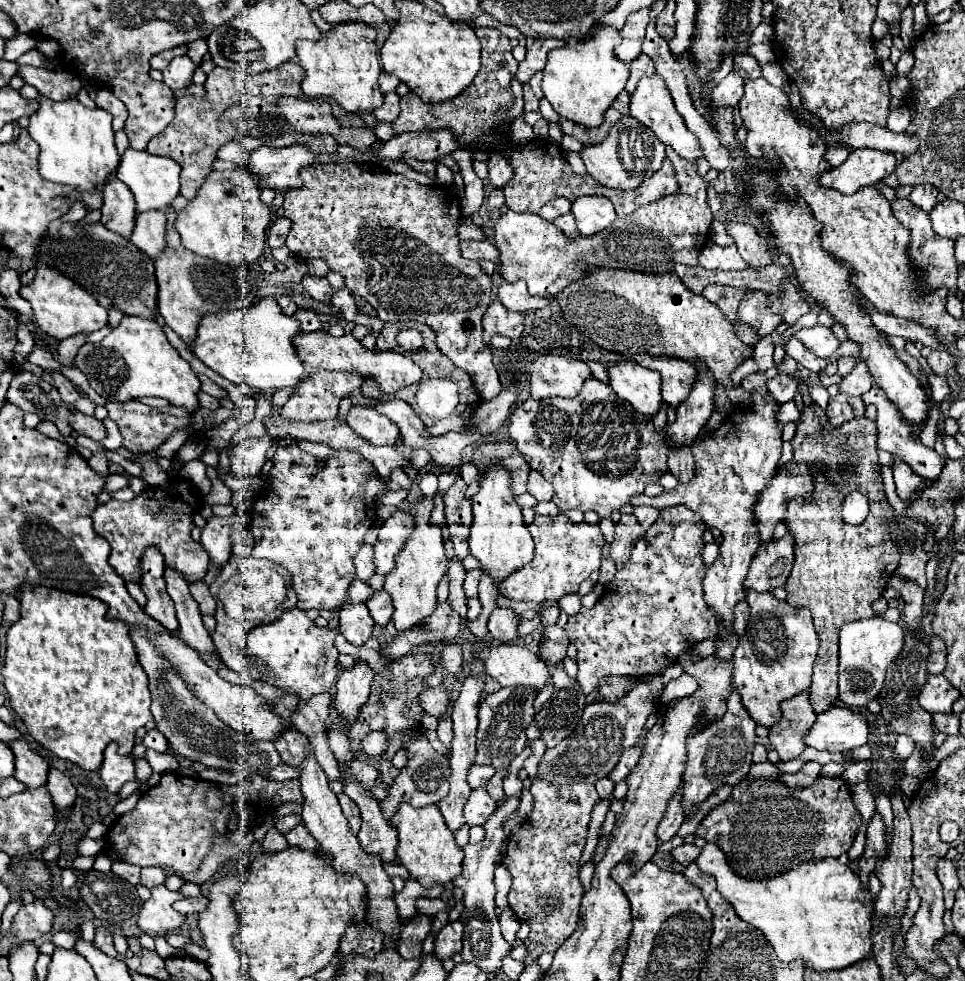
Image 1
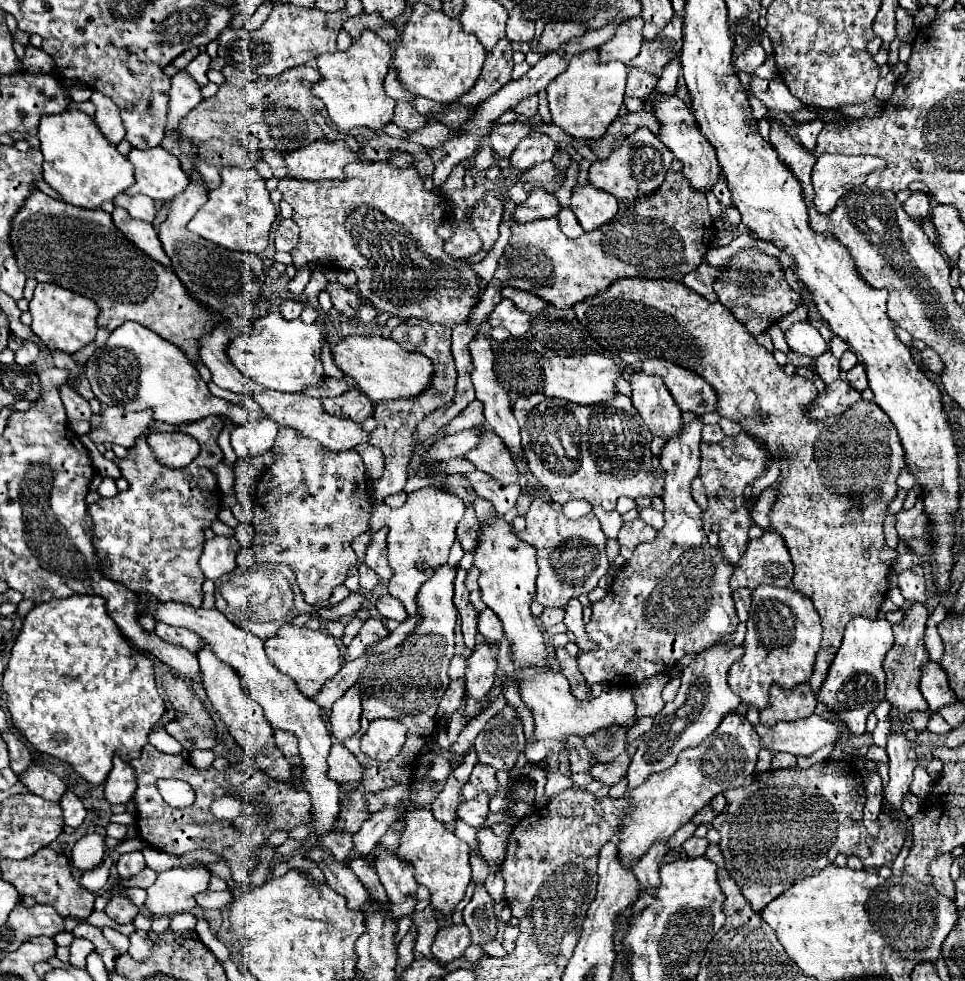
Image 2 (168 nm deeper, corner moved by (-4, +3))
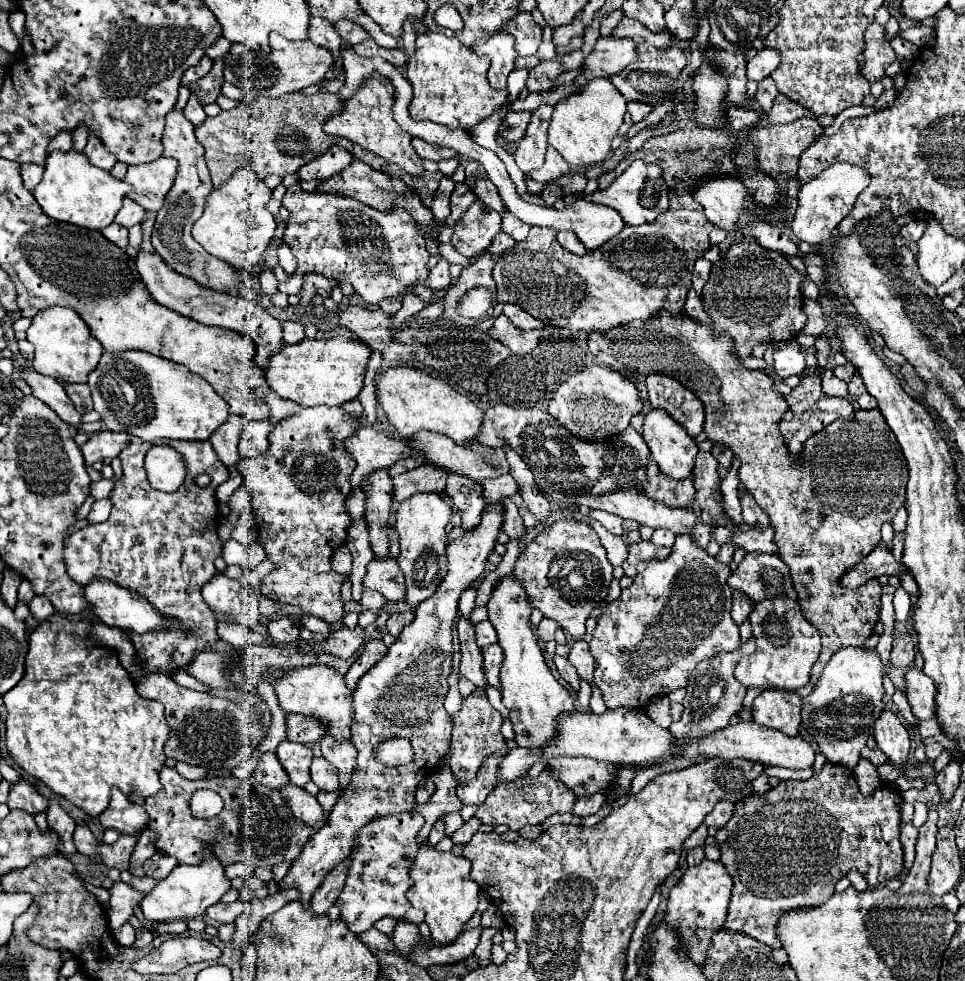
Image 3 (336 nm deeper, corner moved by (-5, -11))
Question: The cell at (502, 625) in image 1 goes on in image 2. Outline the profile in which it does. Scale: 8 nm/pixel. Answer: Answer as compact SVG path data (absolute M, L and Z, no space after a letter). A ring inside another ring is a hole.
M484 609L478 615L478 633L484 635L488 641L502 641L502 625L500 619L496 617L496 613L492 613L490 609Z

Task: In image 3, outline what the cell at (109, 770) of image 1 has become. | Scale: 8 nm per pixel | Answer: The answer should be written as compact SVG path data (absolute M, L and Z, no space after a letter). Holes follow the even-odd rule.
M113 789L109 807L99 815L99 819L103 827L115 827L119 833L135 835L139 829L145 829L149 817L141 805L135 805L119 789Z

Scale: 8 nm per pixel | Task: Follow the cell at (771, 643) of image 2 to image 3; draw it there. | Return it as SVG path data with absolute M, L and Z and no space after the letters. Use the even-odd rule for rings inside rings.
M787 597L763 599L753 607L749 621L757 649L735 667L735 679L745 687L773 687L783 691L805 687L809 683L811 667L819 657L821 637L819 631L803 617L799 603Z

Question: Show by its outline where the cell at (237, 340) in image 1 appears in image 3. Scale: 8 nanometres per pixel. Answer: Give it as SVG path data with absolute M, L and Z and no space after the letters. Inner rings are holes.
M333 337L333 339L303 339L301 343L283 343L277 353L269 357L265 381L273 393L283 399L295 401L301 407L329 405L337 407L359 395L363 387L365 367L371 351L363 341Z

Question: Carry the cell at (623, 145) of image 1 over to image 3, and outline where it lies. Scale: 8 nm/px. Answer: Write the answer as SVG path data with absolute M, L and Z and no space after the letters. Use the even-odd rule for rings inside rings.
M633 161L607 189L599 189L591 195L585 195L591 203L601 203L607 207L613 207L627 225L643 225L649 221L655 221L661 211L669 205L667 199L667 183L663 179L663 169L657 163L645 163L645 161Z

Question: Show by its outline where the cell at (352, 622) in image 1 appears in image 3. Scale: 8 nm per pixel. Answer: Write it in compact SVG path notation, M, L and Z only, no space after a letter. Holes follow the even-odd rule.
M371 639L371 641L365 645L363 653L359 655L359 659L357 659L357 661L351 665L351 669L347 671L347 675L345 675L347 687L353 691L353 687L357 685L357 679L361 679L361 675L365 675L365 671L369 671L369 667L373 667L385 653L387 653L385 643L383 643L381 639Z

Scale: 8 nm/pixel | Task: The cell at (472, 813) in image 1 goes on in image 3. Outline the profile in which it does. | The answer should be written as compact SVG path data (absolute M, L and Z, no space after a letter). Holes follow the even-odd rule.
M471 817L461 829L457 829L453 835L451 835L451 841L453 843L469 843L473 839L473 835L479 831L481 827L481 821L477 817Z

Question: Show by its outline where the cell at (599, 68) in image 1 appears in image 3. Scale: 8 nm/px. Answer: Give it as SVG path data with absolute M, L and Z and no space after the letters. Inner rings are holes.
M593 79L583 85L579 93L571 93L563 97L553 109L553 119L549 125L549 145L553 145L565 161L573 167L591 167L601 163L611 151L611 139L617 135L617 129L623 123L623 115L627 99L617 91L617 87L605 79Z

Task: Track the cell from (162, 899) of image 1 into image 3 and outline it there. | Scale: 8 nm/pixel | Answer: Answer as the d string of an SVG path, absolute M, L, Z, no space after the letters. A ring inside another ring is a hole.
M205 849L205 861L201 865L197 867L177 865L163 881L159 881L155 889L147 893L145 899L141 901L141 911L149 921L161 921L161 923L171 923L179 919L189 921L205 915L207 907L219 903L229 889L231 889L231 881L225 877L223 865L215 859L215 855L211 855Z

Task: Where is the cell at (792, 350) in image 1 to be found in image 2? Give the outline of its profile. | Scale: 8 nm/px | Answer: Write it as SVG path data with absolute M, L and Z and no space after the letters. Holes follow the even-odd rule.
M826 351L822 357L816 359L816 371L818 371L820 379L822 379L826 385L830 385L832 381L836 381L836 379L840 377L838 359L836 359L830 351Z

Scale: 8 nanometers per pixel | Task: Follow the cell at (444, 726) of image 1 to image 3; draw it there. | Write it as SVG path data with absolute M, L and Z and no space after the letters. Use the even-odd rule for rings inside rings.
M477 689L467 699L463 699L461 711L453 719L453 737L451 737L451 755L449 765L451 771L459 777L459 781L469 781L477 775L481 763L485 761L485 755L491 755L493 751L505 751L505 739L501 735L501 713L495 711L485 695L485 691Z

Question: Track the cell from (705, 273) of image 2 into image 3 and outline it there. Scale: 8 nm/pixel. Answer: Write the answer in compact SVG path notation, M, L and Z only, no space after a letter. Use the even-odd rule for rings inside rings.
M689 291L689 295L687 295L687 303L685 303L685 313L689 315L689 317L693 317L693 319L697 319L699 323L703 323L703 325L709 325L711 323L711 317L709 317L709 313L705 311L705 307L703 307L703 301L701 301L701 295L697 293L697 291Z

